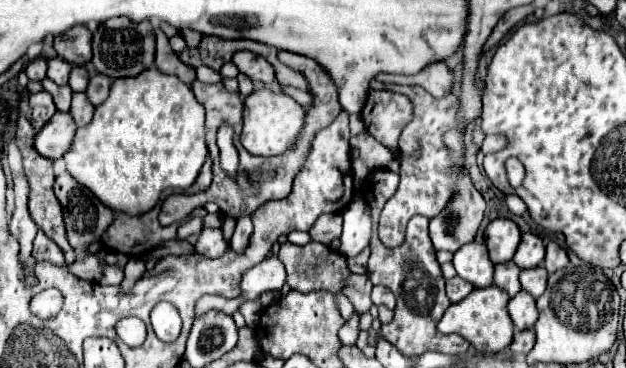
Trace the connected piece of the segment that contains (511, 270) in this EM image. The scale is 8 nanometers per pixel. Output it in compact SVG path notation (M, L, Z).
M512 260L510 262L504 262L504 264L496 264L494 266L494 286L506 290L508 296L512 298L514 294L520 292L518 272L520 272L520 268Z

